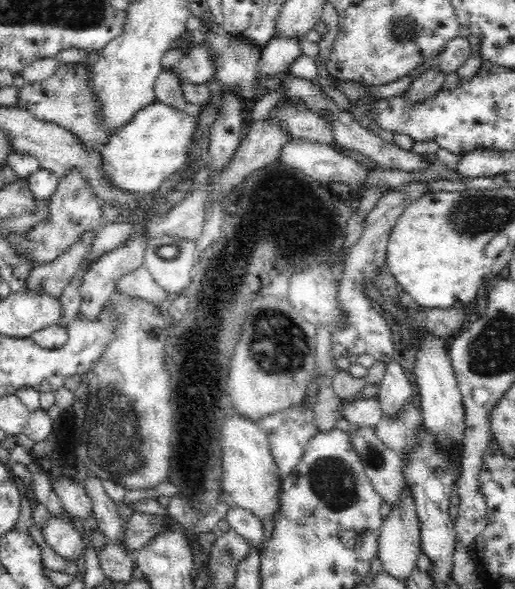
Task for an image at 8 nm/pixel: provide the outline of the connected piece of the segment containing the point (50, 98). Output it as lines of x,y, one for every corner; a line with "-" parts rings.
83,62
59,65
57,73
41,81
41,83
24,83
18,91
18,103
16,106
29,111
40,121
51,121
70,130
79,137
86,145
100,150
108,142
108,137
97,126
97,110
95,99
88,88
88,75
90,67
84,66

